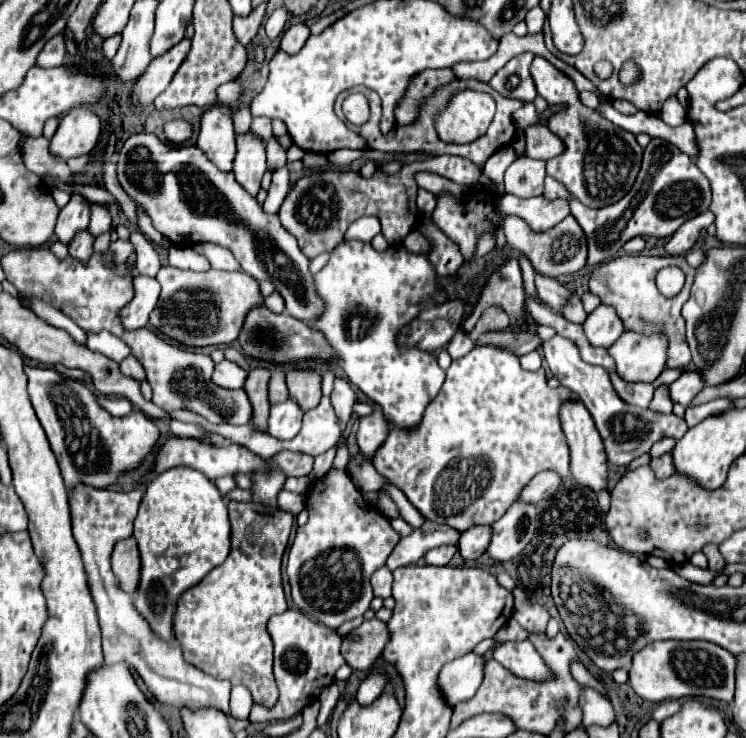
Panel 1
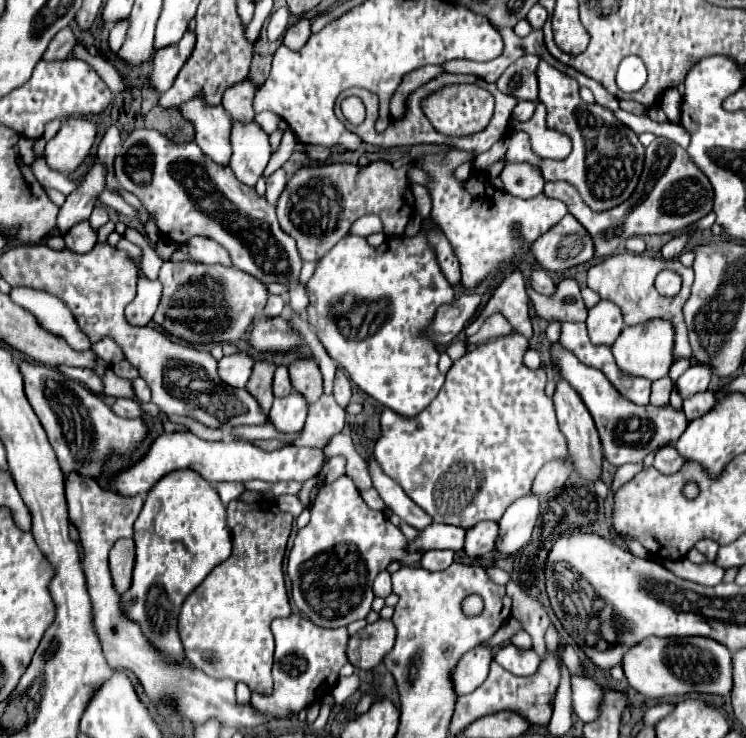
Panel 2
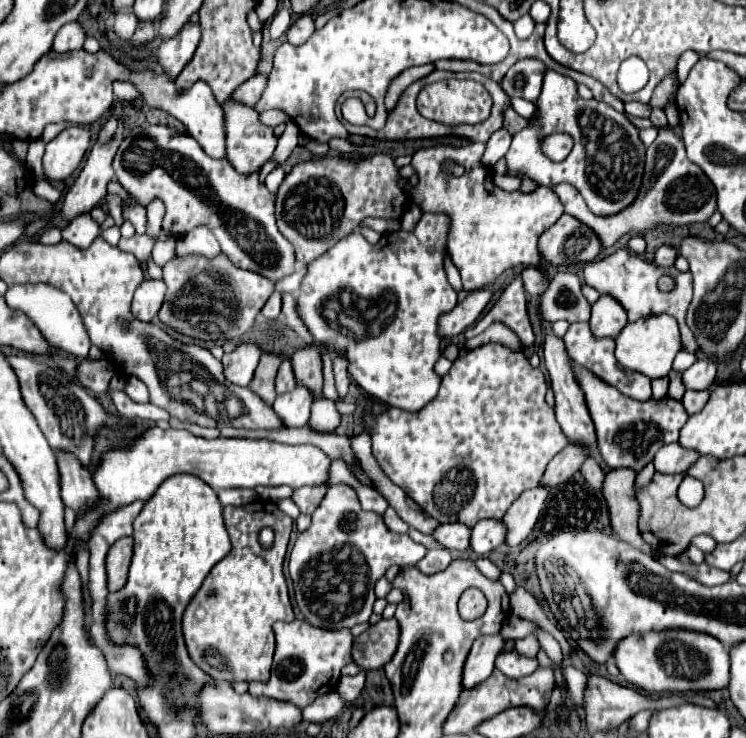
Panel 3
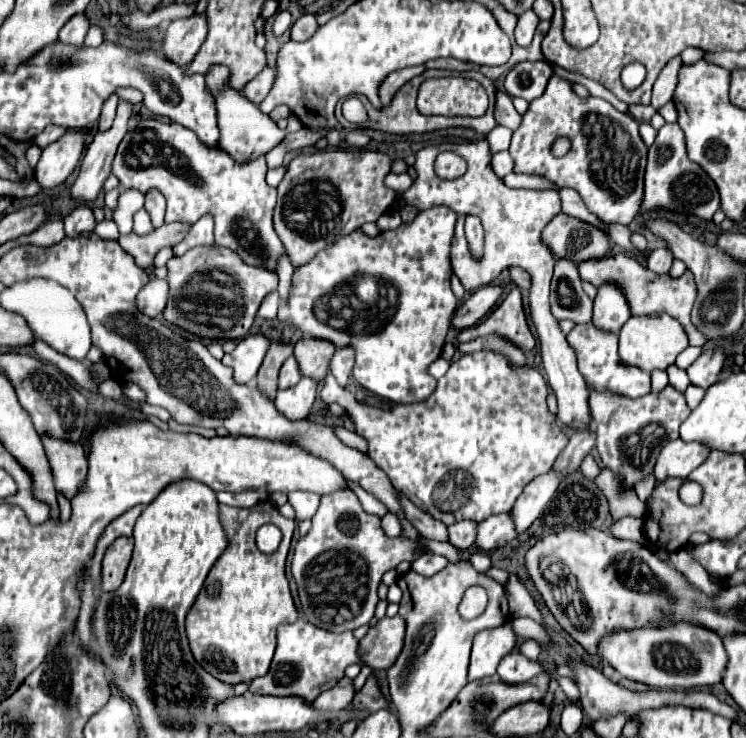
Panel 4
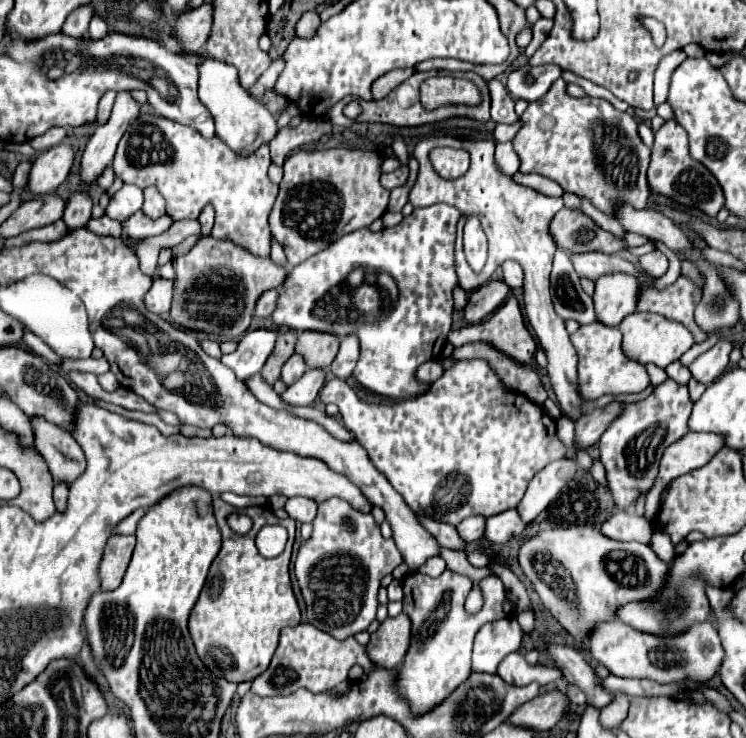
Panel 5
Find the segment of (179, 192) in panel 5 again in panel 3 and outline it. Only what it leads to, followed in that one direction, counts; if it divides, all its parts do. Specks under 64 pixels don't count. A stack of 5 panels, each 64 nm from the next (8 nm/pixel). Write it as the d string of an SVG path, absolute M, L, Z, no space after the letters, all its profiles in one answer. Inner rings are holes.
M144 122L142 126L130 130L124 136L114 158L114 172L116 172L116 180L124 186L124 190L128 194L134 194L142 206L146 206L154 198L160 198L164 202L166 214L164 214L162 228L172 232L174 236L184 236L194 226L206 224L216 236L216 240L220 242L220 248L228 254L228 258L236 266L254 270L274 282L294 272L294 262L296 262L294 250L290 242L276 228L274 194L270 194L264 182L260 182L260 170L256 170L252 176L238 174L226 158L210 158L190 134L178 132L176 128L170 128L170 126Z

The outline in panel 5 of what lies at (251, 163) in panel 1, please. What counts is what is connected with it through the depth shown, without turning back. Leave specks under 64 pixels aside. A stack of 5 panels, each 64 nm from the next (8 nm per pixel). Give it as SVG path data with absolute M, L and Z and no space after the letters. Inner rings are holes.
M204 58L198 64L198 96L202 104L210 110L216 122L216 134L238 154L252 154L260 144L270 142L278 126L274 116L264 108L264 104L254 98L238 82L238 70L230 64L218 62L214 58Z

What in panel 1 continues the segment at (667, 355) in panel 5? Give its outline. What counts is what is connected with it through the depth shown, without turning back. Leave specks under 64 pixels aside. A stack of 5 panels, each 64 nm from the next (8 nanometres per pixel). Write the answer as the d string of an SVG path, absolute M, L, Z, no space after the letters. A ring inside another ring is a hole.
M624 330L608 348L610 356L616 360L618 374L628 382L654 382L668 368L666 350L666 334L642 334L634 330Z

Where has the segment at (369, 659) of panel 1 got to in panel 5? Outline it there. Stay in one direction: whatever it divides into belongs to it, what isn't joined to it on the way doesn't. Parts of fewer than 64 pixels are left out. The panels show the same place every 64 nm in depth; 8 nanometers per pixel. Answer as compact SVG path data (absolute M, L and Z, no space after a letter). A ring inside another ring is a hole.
M404 612L396 618L386 618L380 628L370 636L370 644L366 646L368 656L376 666L398 668L402 664L402 656L406 656L410 638L412 626L410 618Z

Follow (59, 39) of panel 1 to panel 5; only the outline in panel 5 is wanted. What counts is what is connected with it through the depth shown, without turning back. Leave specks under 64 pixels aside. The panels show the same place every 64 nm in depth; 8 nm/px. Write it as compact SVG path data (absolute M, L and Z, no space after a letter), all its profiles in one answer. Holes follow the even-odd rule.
M86 4L86 6L78 6L78 10L74 10L74 14L68 14L62 32L68 36L86 36L88 34L88 24L90 18L94 16L94 6Z

